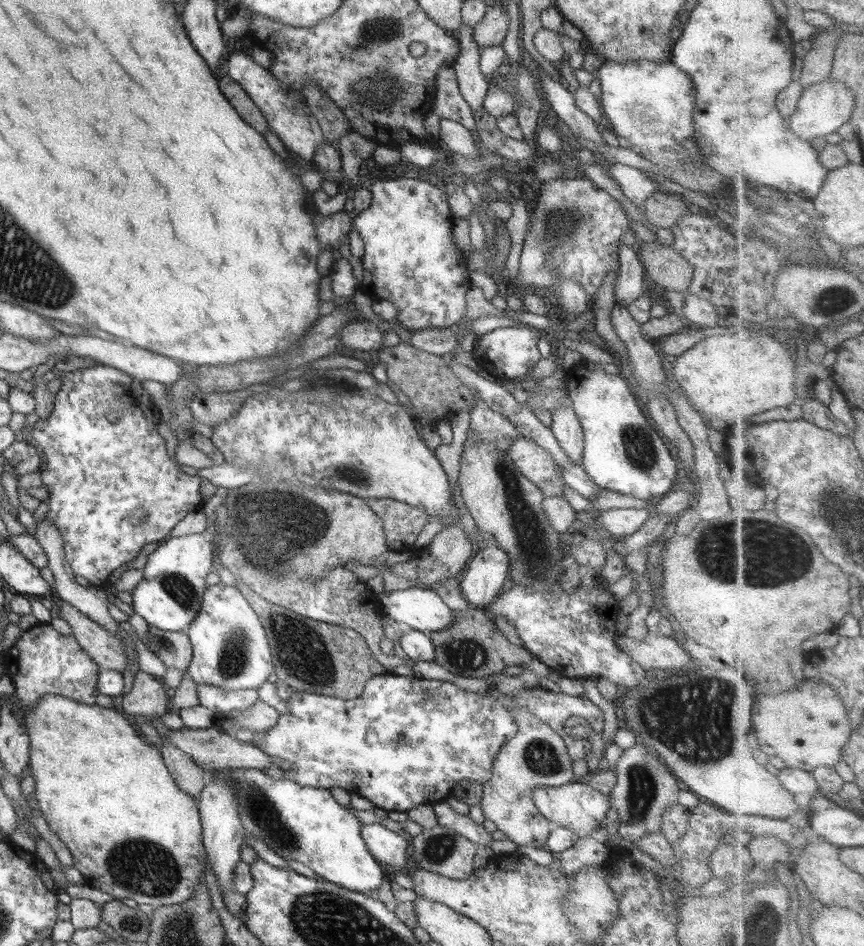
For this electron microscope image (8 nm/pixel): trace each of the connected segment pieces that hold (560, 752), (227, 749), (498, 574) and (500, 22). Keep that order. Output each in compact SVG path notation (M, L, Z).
M502 699L507 710L513 715L518 730L508 743L501 747L494 760L492 776L483 783L480 807L485 819L492 821L498 830L517 846L542 848L546 845L553 825L541 816L532 800L532 789L542 786L564 786L576 780L572 773L573 761L561 736L544 722L532 715L526 708Z
M218 726L208 729L188 729L183 727L180 730L168 730L166 734L167 740L172 742L179 750L182 750L187 756L192 758L200 768L212 773L224 769L237 768L269 768L273 758L252 744L240 742L226 732L222 732Z
M489 544L484 549L475 552L468 562L468 566L459 575L459 586L462 597L468 602L469 608L484 609L508 586L510 574L510 557L508 553L496 544Z
M497 3L489 7L484 18L474 25L474 41L478 43L478 48L502 45L506 32L508 32L509 16L507 8Z

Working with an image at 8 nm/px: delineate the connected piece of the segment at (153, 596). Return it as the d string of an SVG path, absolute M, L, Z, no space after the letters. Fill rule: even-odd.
M206 533L172 537L167 542L162 543L146 557L142 580L138 582L131 592L133 598L131 606L134 612L139 614L152 627L186 633L190 623L200 611L202 595L204 595L206 587L208 587L206 576L214 569L212 566L212 554L214 554L214 544L211 537Z

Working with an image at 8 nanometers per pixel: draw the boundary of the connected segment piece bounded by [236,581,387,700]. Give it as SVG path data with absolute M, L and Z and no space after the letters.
M238 581L236 584L258 613L266 629L274 673L278 675L279 683L294 686L297 692L351 700L363 694L367 680L387 672L370 651L365 638L356 630L328 622L318 622L292 610L274 606L264 598L260 598L258 594L252 594L246 583Z

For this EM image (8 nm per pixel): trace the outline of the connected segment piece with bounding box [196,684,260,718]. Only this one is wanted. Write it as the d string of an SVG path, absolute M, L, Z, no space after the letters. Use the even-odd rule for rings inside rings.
M198 684L196 686L199 705L216 712L221 716L228 711L254 707L260 702L257 690L221 690L216 686Z

